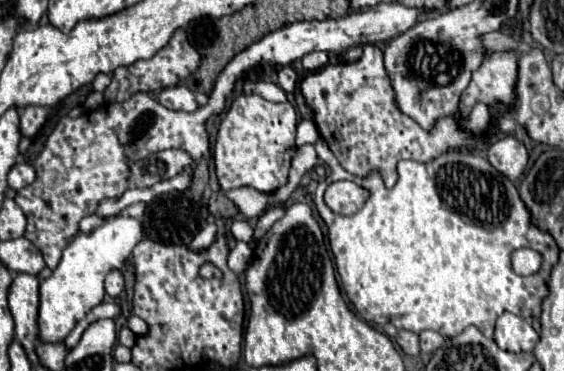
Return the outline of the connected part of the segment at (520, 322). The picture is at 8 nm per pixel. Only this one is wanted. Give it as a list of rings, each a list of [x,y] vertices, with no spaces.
[[[502,313],[496,321],[494,341],[504,351],[532,353],[536,343],[540,341],[540,335],[534,331],[534,327],[526,319],[512,313]]]

